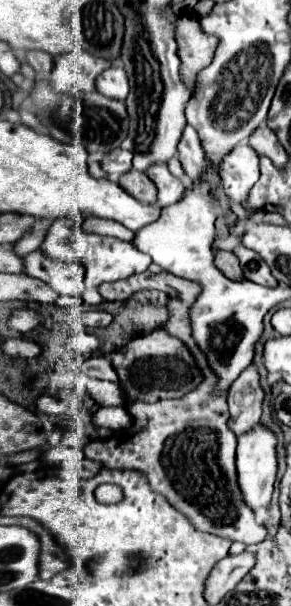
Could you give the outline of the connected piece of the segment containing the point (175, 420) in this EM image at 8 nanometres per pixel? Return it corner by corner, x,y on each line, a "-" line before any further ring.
199,362
203,380
187,396
177,400
159,400
155,404
133,402
129,412
133,416
133,426
123,432
113,432
107,440
91,440
85,446
85,458
99,462
107,470
139,470
145,474
153,492
161,494
171,502
175,510
185,514
195,530
227,538
231,542
257,544
267,536
263,524
257,524
255,514
243,504
239,496
239,486
235,484
235,436
227,428
227,402
225,398
211,398
209,392
215,384
215,376
205,364

